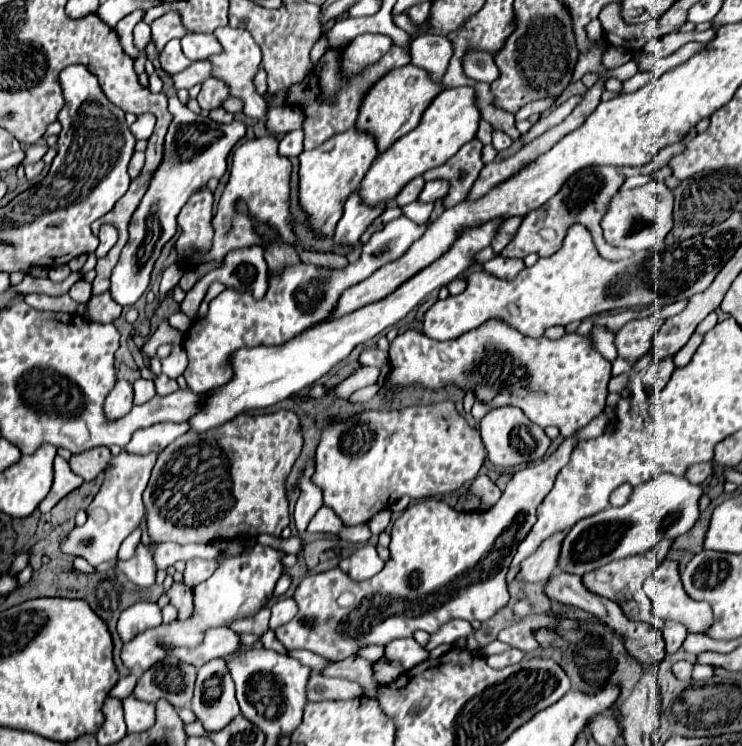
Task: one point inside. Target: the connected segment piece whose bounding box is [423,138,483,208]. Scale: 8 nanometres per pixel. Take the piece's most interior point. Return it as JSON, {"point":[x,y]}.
{"point":[462,170]}

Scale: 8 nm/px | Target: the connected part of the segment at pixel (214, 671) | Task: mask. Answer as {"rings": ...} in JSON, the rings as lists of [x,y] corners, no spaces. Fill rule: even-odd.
{"rings":[[[223,658],[211,660],[197,672],[195,696],[191,710],[205,726],[205,730],[221,730],[239,714],[235,698],[235,684]]]}

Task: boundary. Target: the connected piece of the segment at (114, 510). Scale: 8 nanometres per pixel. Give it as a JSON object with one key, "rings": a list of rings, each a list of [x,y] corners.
{"rings":[[[125,450],[111,458],[111,470],[105,470],[105,480],[101,484],[101,490],[95,494],[87,508],[87,522],[83,526],[75,526],[69,536],[63,540],[61,550],[71,556],[83,556],[89,560],[91,566],[99,566],[103,562],[111,562],[117,558],[121,542],[141,526],[141,520],[145,518],[145,506],[141,500],[141,494],[149,482],[151,468],[155,464],[157,454],[147,456],[133,456]]]}

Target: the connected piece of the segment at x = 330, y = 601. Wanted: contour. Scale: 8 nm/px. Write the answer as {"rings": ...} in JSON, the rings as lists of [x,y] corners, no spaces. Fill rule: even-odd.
{"rings":[[[579,432],[565,438],[563,444],[551,456],[543,458],[539,464],[535,462],[523,470],[517,470],[507,482],[503,496],[491,510],[457,512],[455,508],[451,508],[449,504],[437,498],[425,498],[425,500],[413,502],[395,520],[391,528],[389,560],[385,562],[383,570],[363,582],[351,580],[339,568],[305,576],[295,590],[299,614],[289,624],[275,630],[277,638],[285,646],[299,646],[299,648],[305,648],[309,652],[315,652],[319,656],[339,662],[355,654],[357,648],[361,646],[369,646],[375,642],[389,644],[395,638],[403,638],[405,632],[415,632],[415,630],[437,632],[441,624],[453,618],[463,618],[467,622],[489,620],[509,600],[505,574],[513,558],[513,552],[517,550],[517,542],[521,542],[527,536],[529,528],[535,524],[537,506],[553,488],[557,472],[569,462],[571,452],[577,442],[579,442]],[[343,592],[351,592],[355,596],[355,602],[349,606],[341,606],[339,596]]]}

